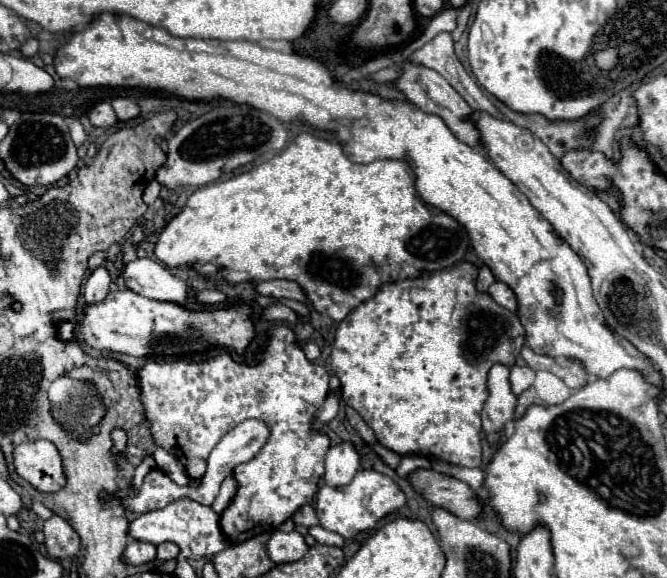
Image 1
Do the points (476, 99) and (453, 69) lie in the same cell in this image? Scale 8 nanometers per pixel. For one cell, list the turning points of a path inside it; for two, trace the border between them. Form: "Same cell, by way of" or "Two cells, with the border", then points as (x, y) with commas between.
Same cell, by way of (459, 67)

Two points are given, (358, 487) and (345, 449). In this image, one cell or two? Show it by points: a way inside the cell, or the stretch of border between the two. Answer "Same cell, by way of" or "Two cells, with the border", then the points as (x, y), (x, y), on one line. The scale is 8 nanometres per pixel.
Two cells, with the border (323, 483), (336, 487), (346, 486), (353, 480), (355, 474), (362, 469)

